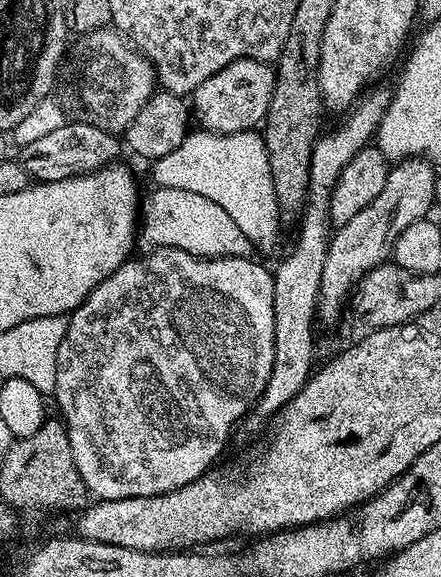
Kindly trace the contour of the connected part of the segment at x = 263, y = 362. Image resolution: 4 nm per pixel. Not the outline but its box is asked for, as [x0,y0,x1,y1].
[54,247,275,501]

